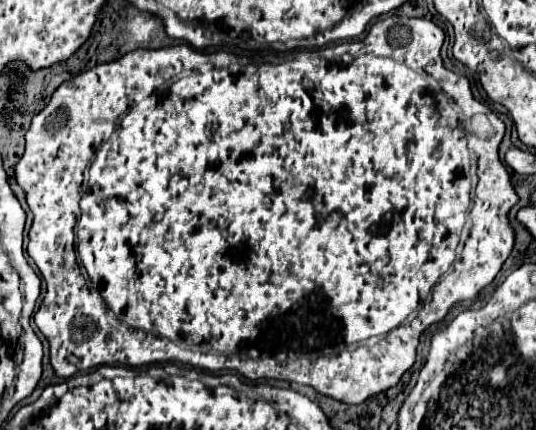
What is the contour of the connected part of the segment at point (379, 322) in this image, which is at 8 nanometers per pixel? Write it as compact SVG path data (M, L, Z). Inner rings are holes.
M386 17L376 21L368 35L362 41L352 41L352 43L340 43L340 45L330 45L330 47L322 47L322 49L300 49L300 51L290 51L290 53L282 53L280 57L274 57L272 63L254 63L254 61L244 61L242 57L230 55L230 53L198 53L194 47L190 45L174 45L174 47L164 47L164 49L154 49L154 51L146 51L146 49L136 49L132 53L122 55L120 59L114 59L110 63L102 63L70 81L64 81L52 95L50 103L32 119L32 125L26 133L26 151L22 161L16 165L16 177L18 177L18 185L26 191L26 199L28 199L28 207L34 213L34 223L30 227L30 243L28 243L28 253L34 259L34 263L38 265L44 281L46 281L46 297L38 309L38 313L34 315L36 327L44 333L44 337L50 343L50 363L56 375L60 377L74 377L78 373L90 371L94 367L100 365L108 365L108 363L118 363L118 365L126 365L126 367L138 367L138 365L148 365L148 363L184 363L184 365L192 365L192 367L200 367L206 371L236 371L240 375L244 375L250 381L256 379L284 379L284 381L294 381L300 385L310 385L314 387L318 393L328 395L332 399L344 401L344 403L352 403L358 405L362 401L366 401L370 395L376 395L380 391L386 391L390 387L394 387L400 377L414 365L416 359L416 347L420 341L420 335L426 327L442 321L448 313L448 309L454 303L460 303L462 299L472 301L478 297L478 293L488 287L492 283L492 279L498 275L502 263L508 259L512 247L514 247L514 231L510 229L508 223L508 211L516 205L518 195L512 189L510 183L510 175L506 171L506 167L500 163L498 159L498 145L505 135L505 124L499 116L492 111L484 111L474 99L472 99L472 91L468 91L470 81L466 77L460 77L448 69L444 69L442 59L440 59L440 47L444 43L444 31L428 21L428 19L410 19L410 17ZM474 113L486 113L486 117L490 117L490 125L494 127L494 135L480 139L480 155L478 159L473 146L474 137L470 130L470 121ZM471 137L471 145L466 147L466 139ZM478 173L478 187L476 187L476 195L474 195L474 205L470 211L472 217L472 231L466 239L466 247L462 249L462 255L456 257L456 248L460 239L462 229L468 217L468 212L472 203L475 174ZM78 221L76 227L76 243L78 243L78 253L80 253L80 261L90 277L90 281L94 283L94 287L90 285L90 281L86 279L86 275L80 271L78 261L76 261L76 253L74 253L74 225ZM374 337L376 343L370 345L366 343L366 339Z

